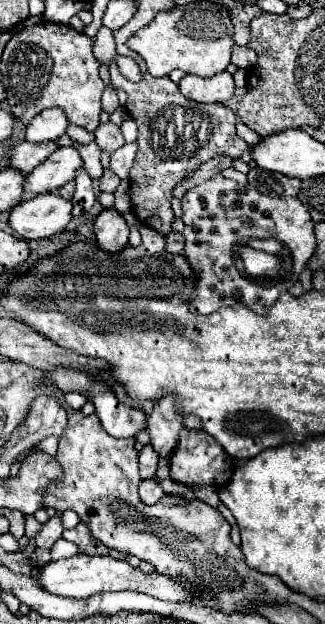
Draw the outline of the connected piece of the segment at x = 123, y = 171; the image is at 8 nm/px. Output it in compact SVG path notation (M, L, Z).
M126 143L124 147L120 147L118 151L111 154L109 169L120 179L128 178L136 149L138 149L136 143Z

